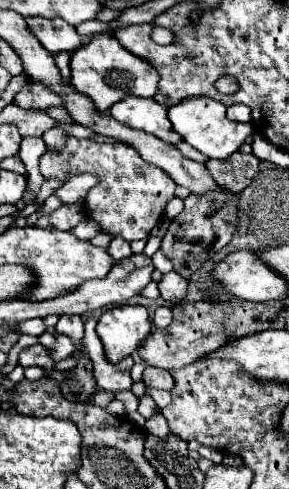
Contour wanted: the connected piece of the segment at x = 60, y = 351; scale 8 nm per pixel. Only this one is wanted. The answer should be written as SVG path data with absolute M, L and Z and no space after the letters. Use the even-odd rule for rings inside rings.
M56 335L56 345L48 351L52 353L52 359L62 361L62 359L68 359L72 355L72 343L64 335Z

